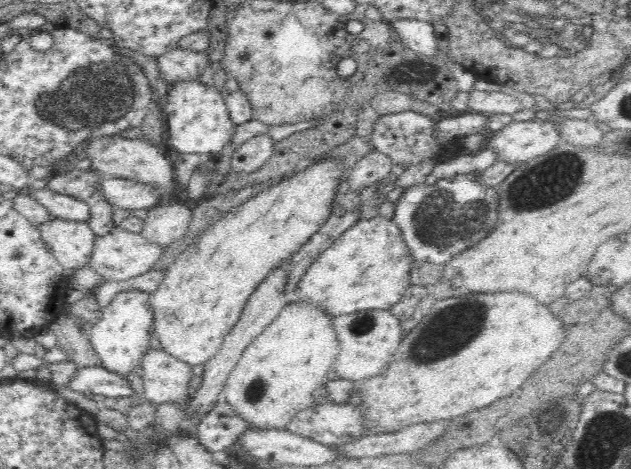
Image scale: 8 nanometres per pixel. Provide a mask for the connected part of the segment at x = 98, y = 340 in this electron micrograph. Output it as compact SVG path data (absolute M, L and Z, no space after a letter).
M141 290L119 292L103 308L99 322L88 330L88 340L95 354L99 357L101 367L127 378L129 373L138 370L143 355L151 348L150 338L154 333L154 311L150 305L150 293Z

